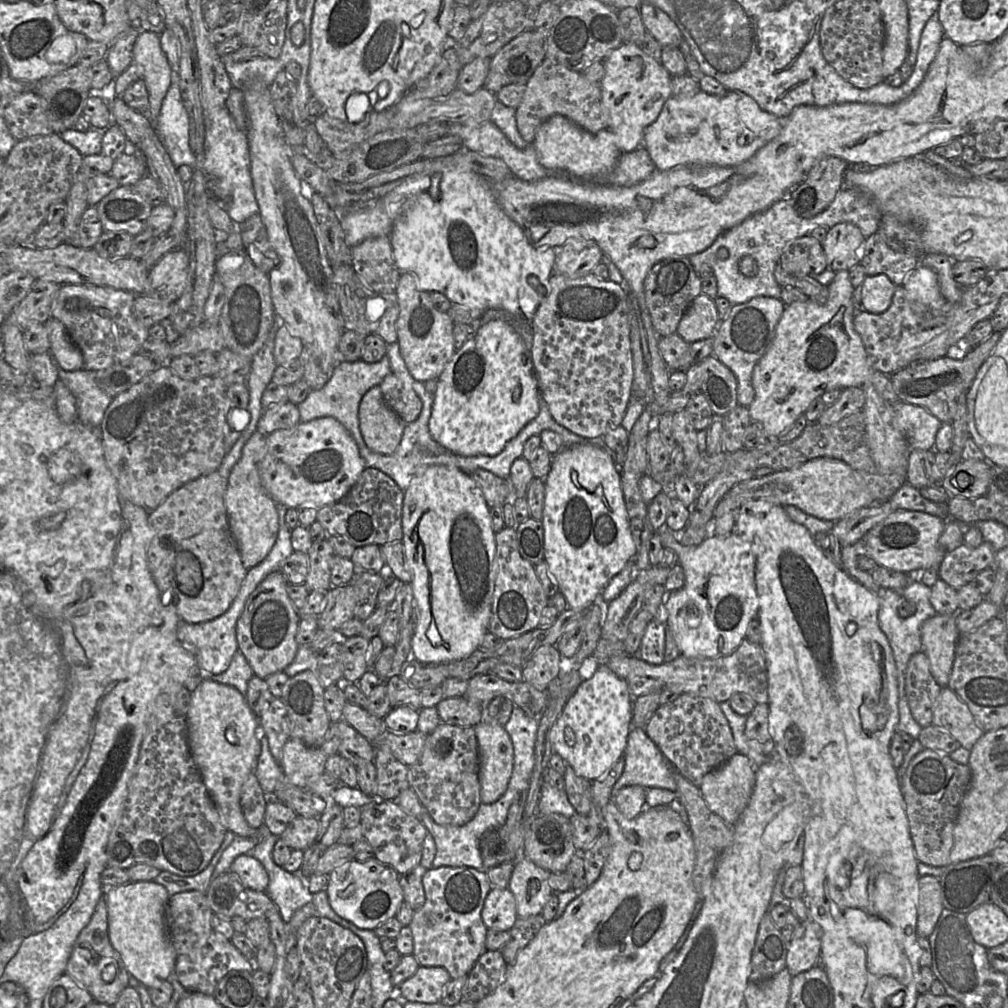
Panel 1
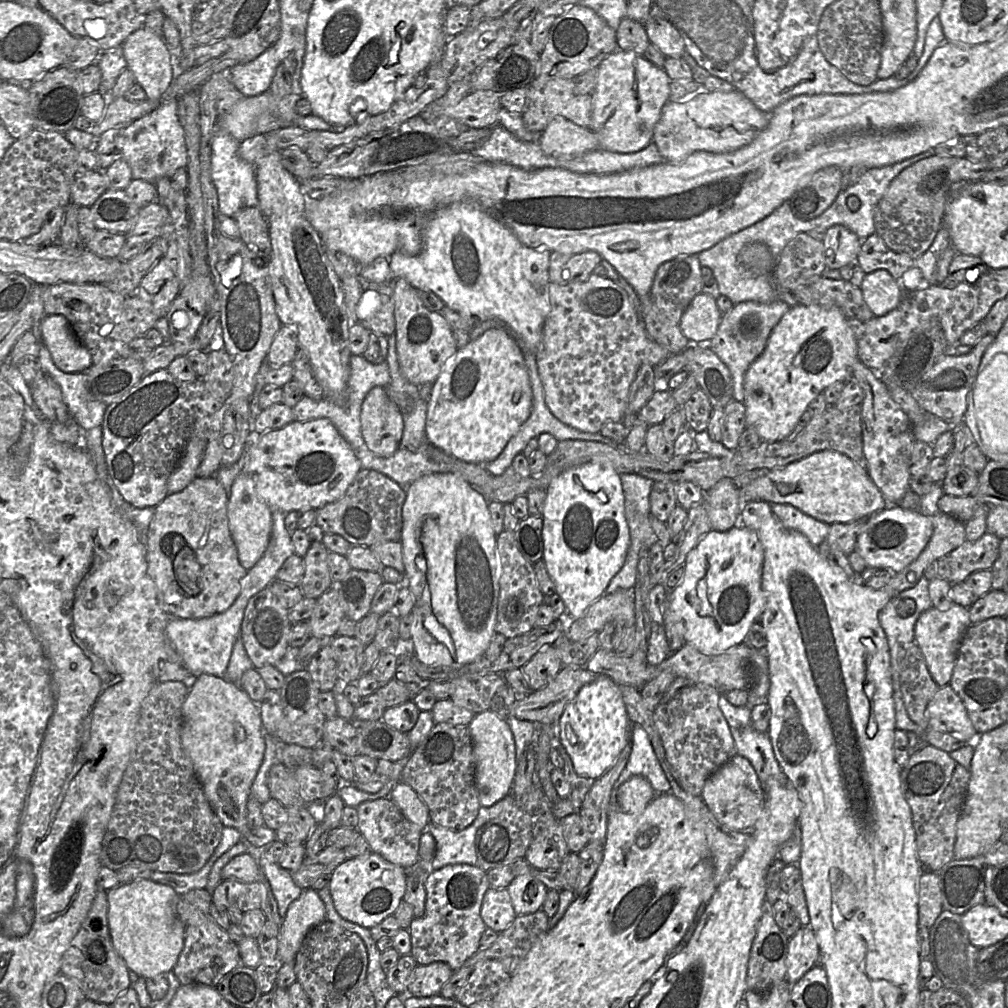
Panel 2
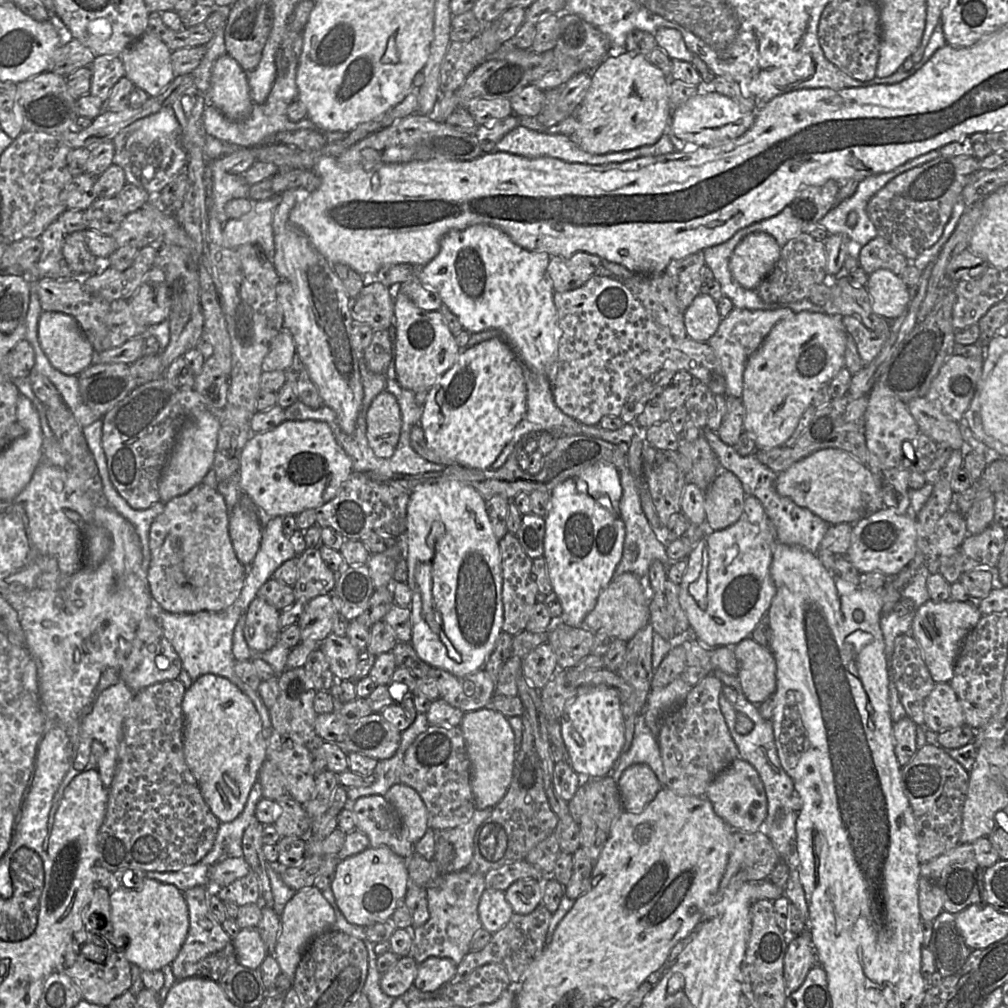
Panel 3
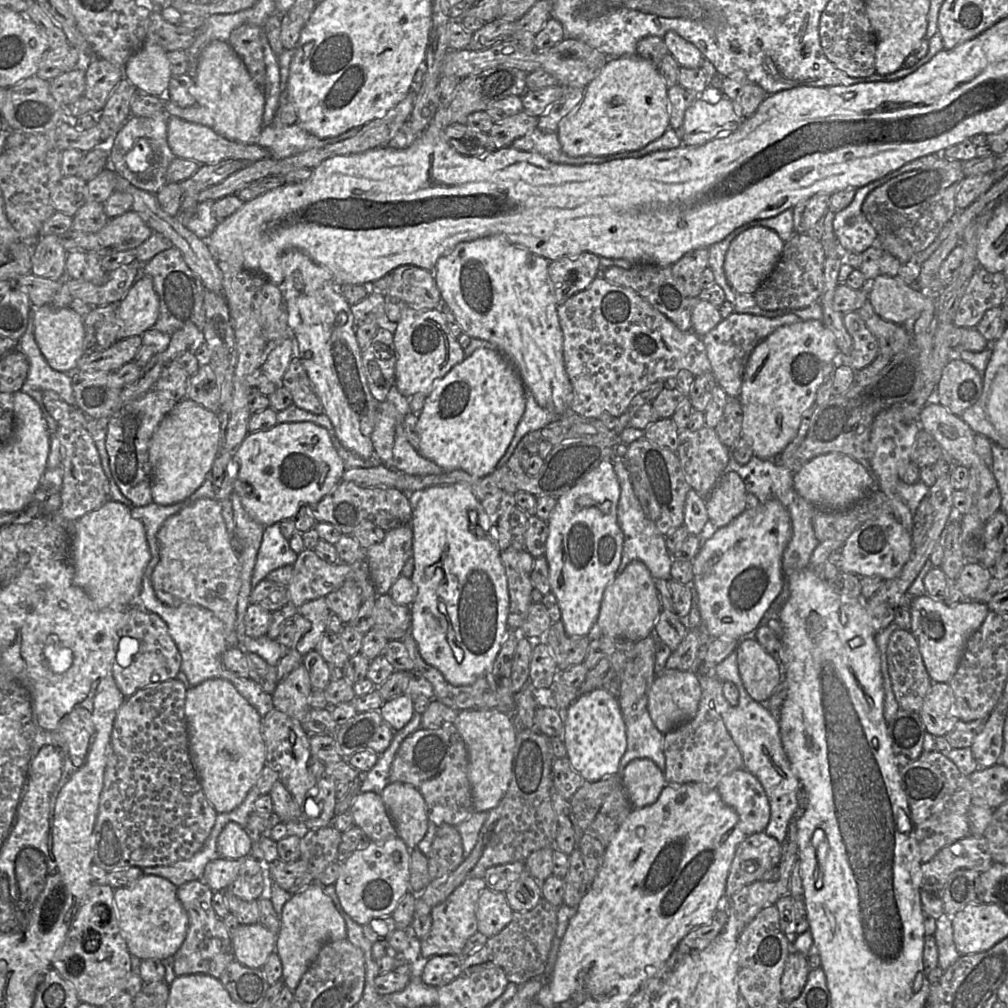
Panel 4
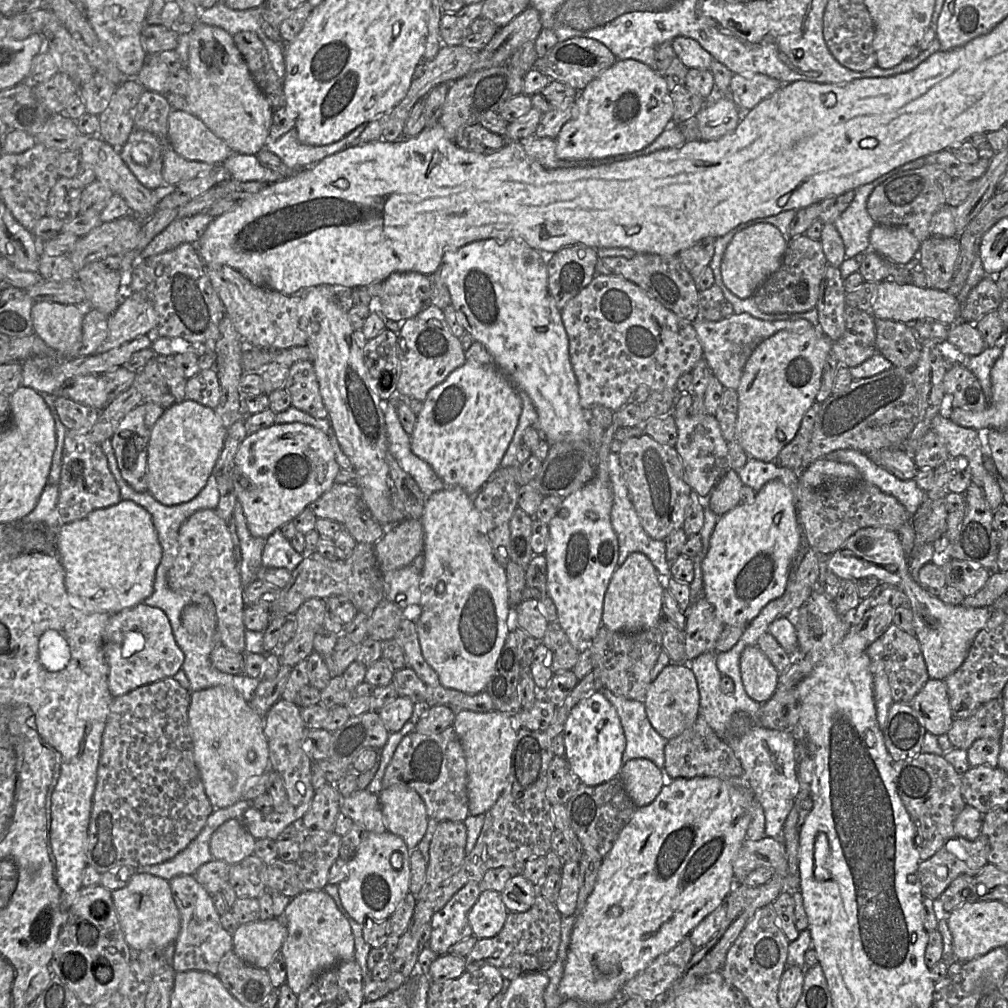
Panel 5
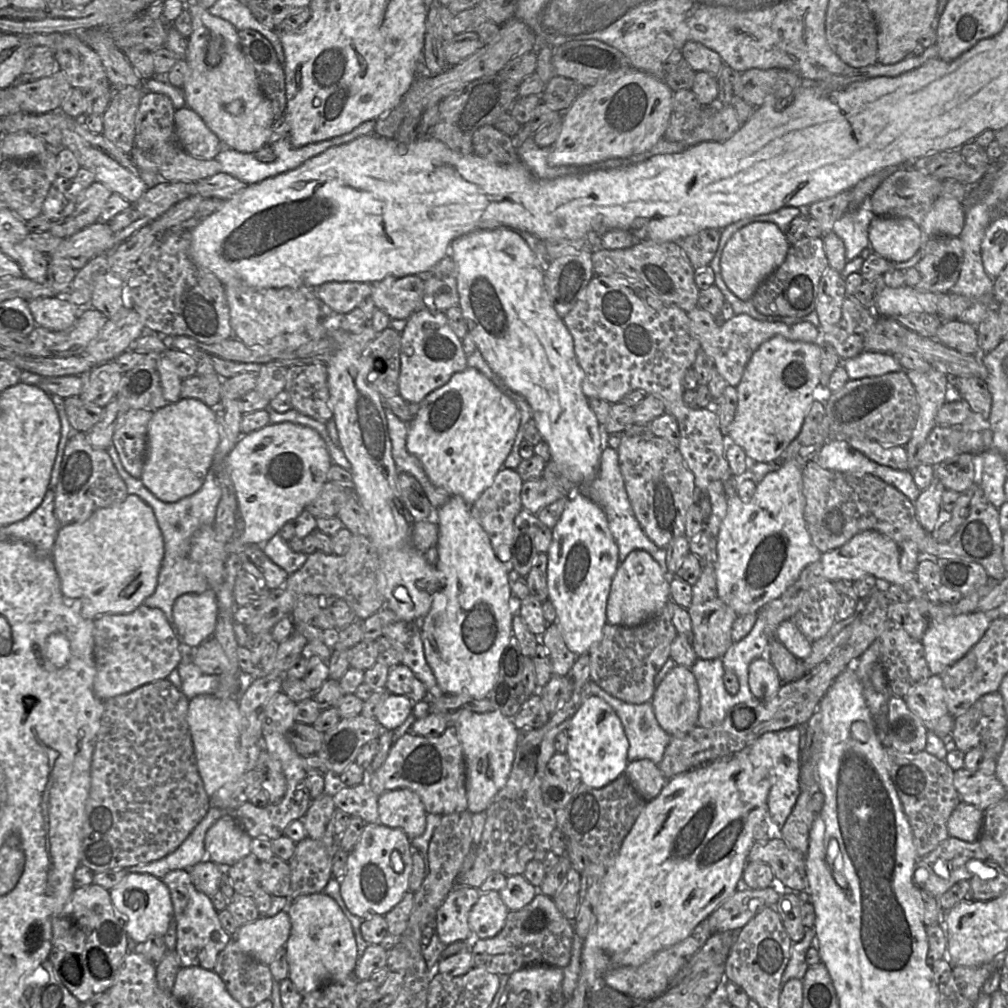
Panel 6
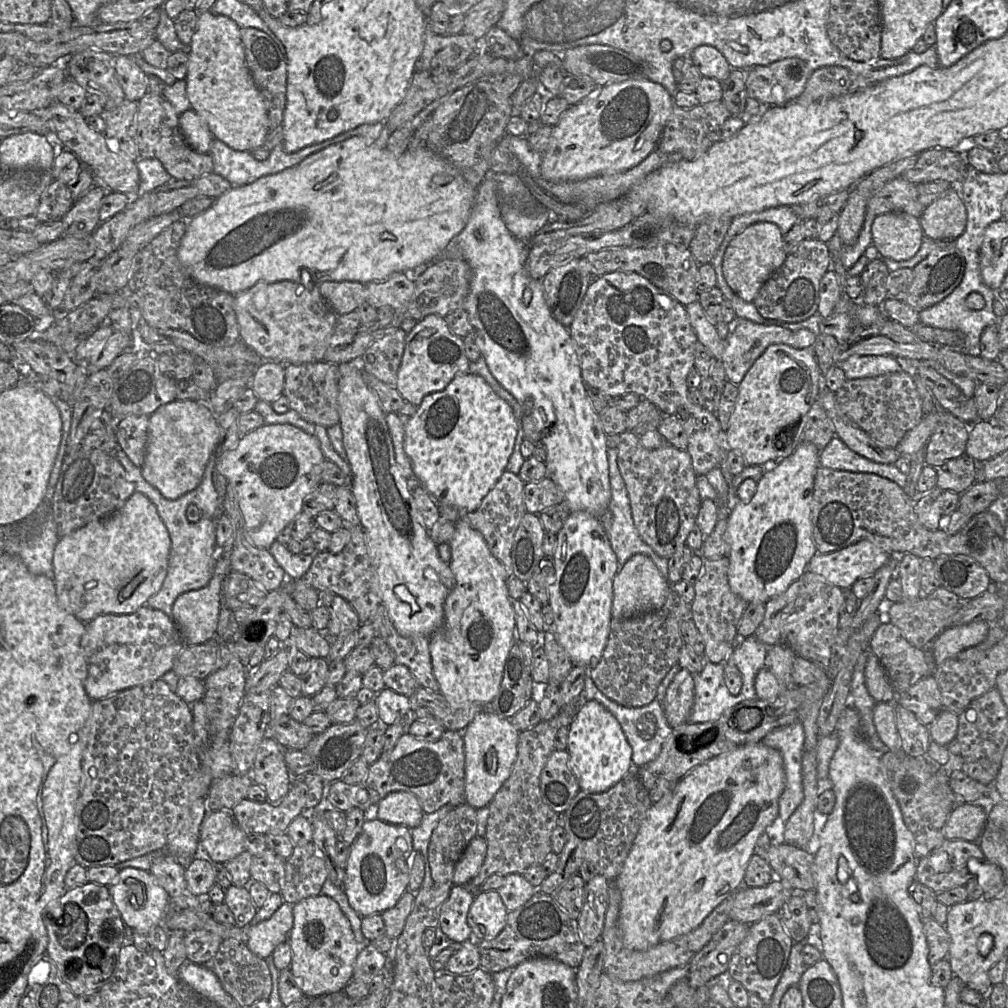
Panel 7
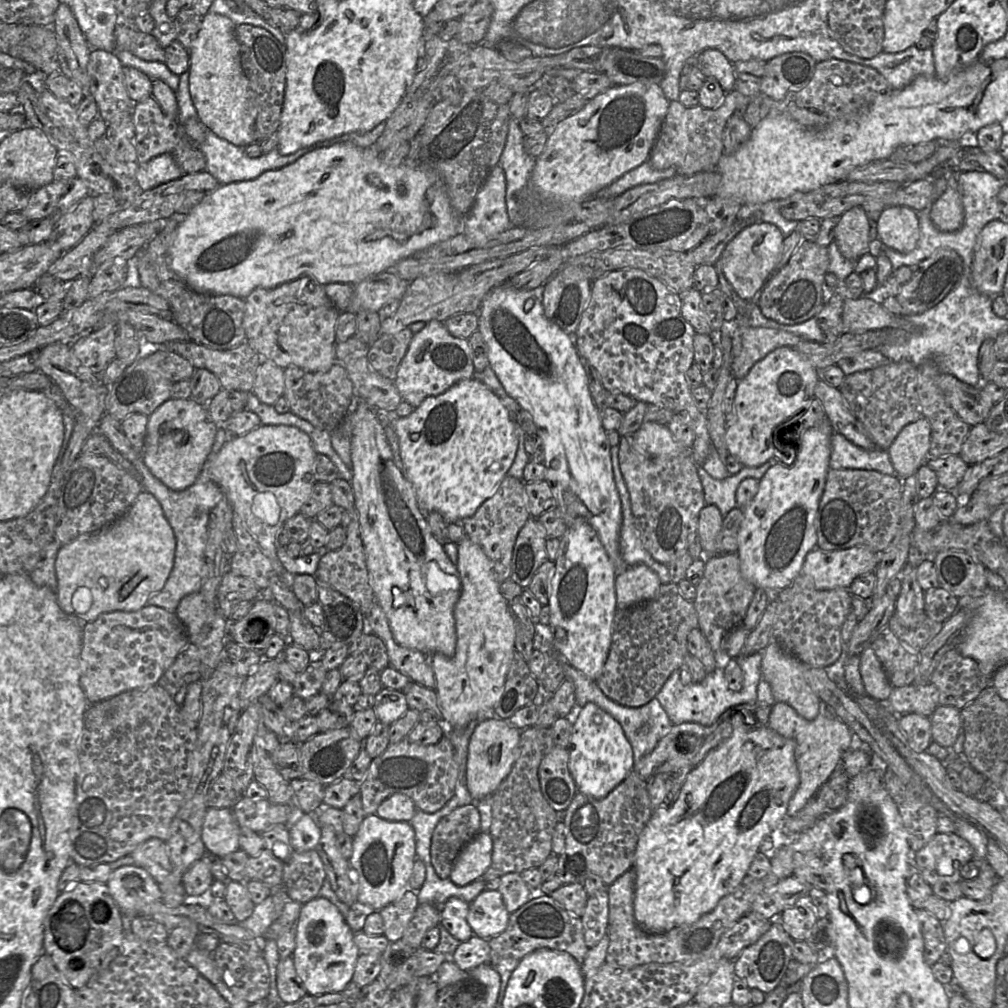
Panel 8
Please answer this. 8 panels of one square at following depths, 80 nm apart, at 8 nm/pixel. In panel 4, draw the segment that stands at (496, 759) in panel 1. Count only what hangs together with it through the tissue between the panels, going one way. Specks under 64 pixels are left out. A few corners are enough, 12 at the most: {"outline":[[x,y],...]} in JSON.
{"outline":[[459,711],[474,812],[510,784],[516,728],[508,714]]}

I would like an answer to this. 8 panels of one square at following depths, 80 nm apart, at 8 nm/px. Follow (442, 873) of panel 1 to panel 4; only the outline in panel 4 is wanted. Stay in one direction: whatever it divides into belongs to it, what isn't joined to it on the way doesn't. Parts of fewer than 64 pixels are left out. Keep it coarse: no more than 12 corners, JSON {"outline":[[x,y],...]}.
{"outline":[[471,878],[431,910],[421,955],[460,956],[486,884]]}

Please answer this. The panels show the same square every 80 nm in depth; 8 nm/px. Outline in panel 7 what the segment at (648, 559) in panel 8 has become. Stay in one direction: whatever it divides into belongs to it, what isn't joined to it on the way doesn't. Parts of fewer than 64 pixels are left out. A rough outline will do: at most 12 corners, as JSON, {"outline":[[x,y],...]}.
{"outline":[[607,448],[611,499],[599,516],[620,567],[634,554],[652,559],[668,580],[668,559],[640,537],[621,476]]}

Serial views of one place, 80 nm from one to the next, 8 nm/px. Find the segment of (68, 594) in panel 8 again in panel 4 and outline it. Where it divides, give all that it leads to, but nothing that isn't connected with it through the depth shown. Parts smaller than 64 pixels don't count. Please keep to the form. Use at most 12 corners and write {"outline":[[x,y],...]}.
{"outline":[[110,500],[73,523],[73,582],[98,608],[137,605],[143,523]]}

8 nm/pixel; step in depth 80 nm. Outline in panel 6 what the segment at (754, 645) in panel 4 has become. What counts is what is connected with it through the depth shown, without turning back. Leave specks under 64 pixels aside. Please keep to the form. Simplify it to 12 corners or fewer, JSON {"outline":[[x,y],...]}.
{"outline":[[763,657],[750,663],[750,691],[770,700],[782,685]]}

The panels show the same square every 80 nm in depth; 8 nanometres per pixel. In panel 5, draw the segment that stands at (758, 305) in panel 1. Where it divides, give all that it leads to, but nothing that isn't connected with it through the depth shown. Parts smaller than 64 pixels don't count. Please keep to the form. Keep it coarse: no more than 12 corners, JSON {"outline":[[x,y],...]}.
{"outline":[[733,313],[692,326],[703,358],[724,388],[739,385],[747,359],[781,330],[804,319],[767,321]]}

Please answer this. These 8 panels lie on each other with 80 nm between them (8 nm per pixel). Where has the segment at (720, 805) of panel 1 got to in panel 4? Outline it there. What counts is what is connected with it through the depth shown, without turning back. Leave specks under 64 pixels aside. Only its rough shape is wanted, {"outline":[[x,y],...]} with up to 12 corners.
{"outline":[[747,769],[716,790],[738,814],[746,836],[764,832],[770,804]]}

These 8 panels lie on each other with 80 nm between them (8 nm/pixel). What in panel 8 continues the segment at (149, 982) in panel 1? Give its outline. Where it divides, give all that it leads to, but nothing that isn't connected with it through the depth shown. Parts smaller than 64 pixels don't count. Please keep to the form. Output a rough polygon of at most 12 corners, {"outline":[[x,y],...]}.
{"outline":[[136,865],[106,884],[124,915],[162,900],[158,883]]}

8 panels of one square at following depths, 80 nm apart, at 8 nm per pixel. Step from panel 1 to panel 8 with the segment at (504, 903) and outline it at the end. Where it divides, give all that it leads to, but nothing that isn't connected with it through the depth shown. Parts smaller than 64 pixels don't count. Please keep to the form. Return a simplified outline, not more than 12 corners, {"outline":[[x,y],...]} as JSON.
{"outline":[[484,890],[469,904],[473,935],[490,939],[509,915],[498,890]]}

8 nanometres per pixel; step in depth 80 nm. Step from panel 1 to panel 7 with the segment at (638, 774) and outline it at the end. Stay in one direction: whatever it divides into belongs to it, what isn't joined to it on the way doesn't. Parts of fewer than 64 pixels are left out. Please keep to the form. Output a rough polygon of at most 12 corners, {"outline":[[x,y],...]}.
{"outline":[[589,675],[579,697],[596,700],[618,720],[634,767],[655,760],[672,729],[654,699],[626,707]]}

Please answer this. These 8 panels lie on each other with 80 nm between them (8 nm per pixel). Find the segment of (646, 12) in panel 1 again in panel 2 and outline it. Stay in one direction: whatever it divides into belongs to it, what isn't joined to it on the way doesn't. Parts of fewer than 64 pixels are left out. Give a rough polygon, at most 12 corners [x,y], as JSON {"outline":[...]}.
{"outline":[[667,20],[644,24],[650,43],[664,56],[682,58],[685,44]]}

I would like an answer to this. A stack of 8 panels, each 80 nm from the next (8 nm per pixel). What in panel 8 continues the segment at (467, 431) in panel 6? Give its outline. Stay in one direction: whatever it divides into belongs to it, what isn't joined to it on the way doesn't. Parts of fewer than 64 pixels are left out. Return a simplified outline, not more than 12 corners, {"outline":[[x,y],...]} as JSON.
{"outline":[[460,380],[407,417],[404,474],[425,513],[471,517],[508,475],[517,434]]}

